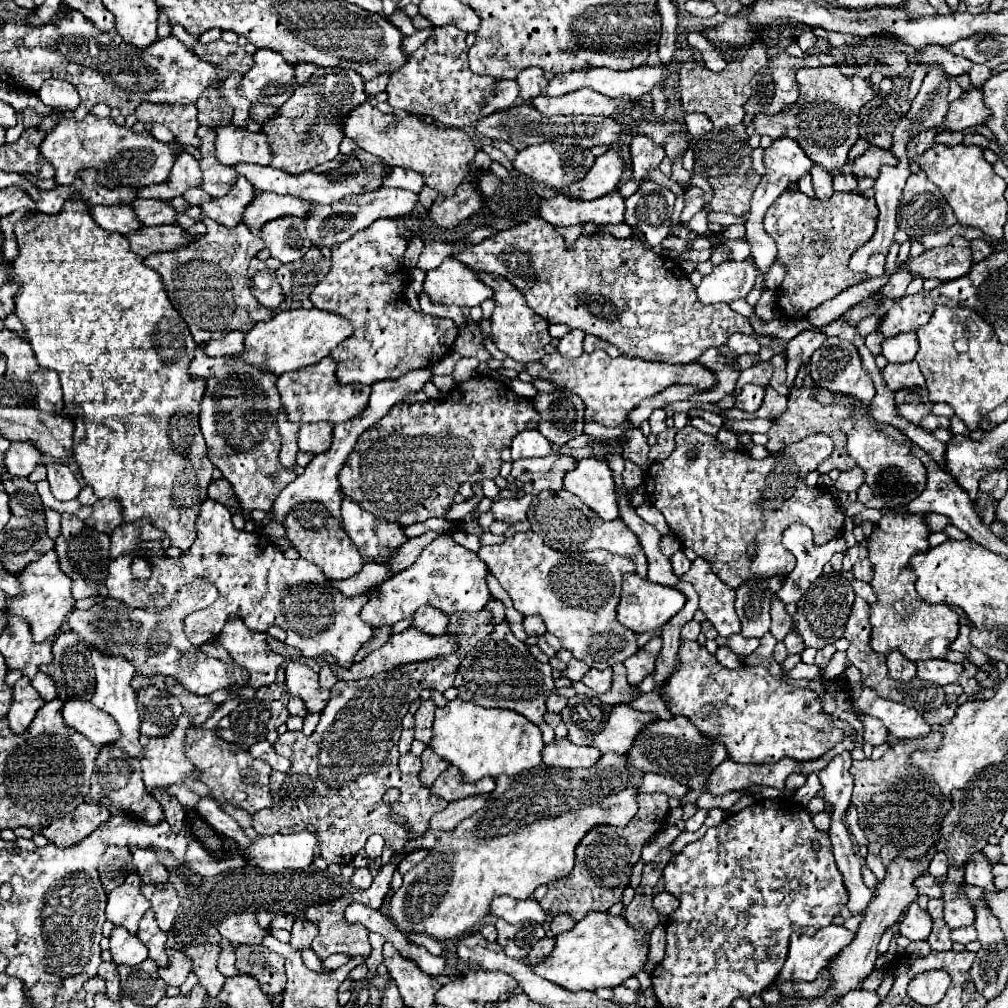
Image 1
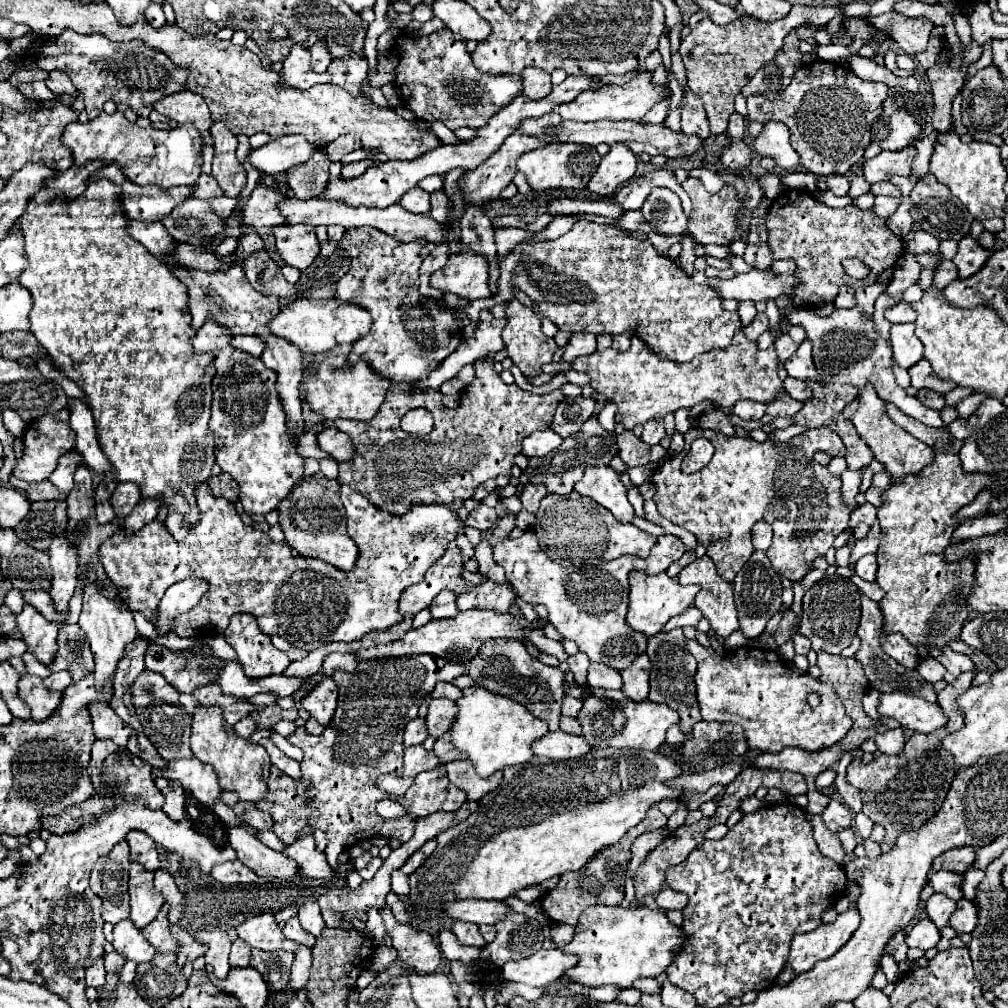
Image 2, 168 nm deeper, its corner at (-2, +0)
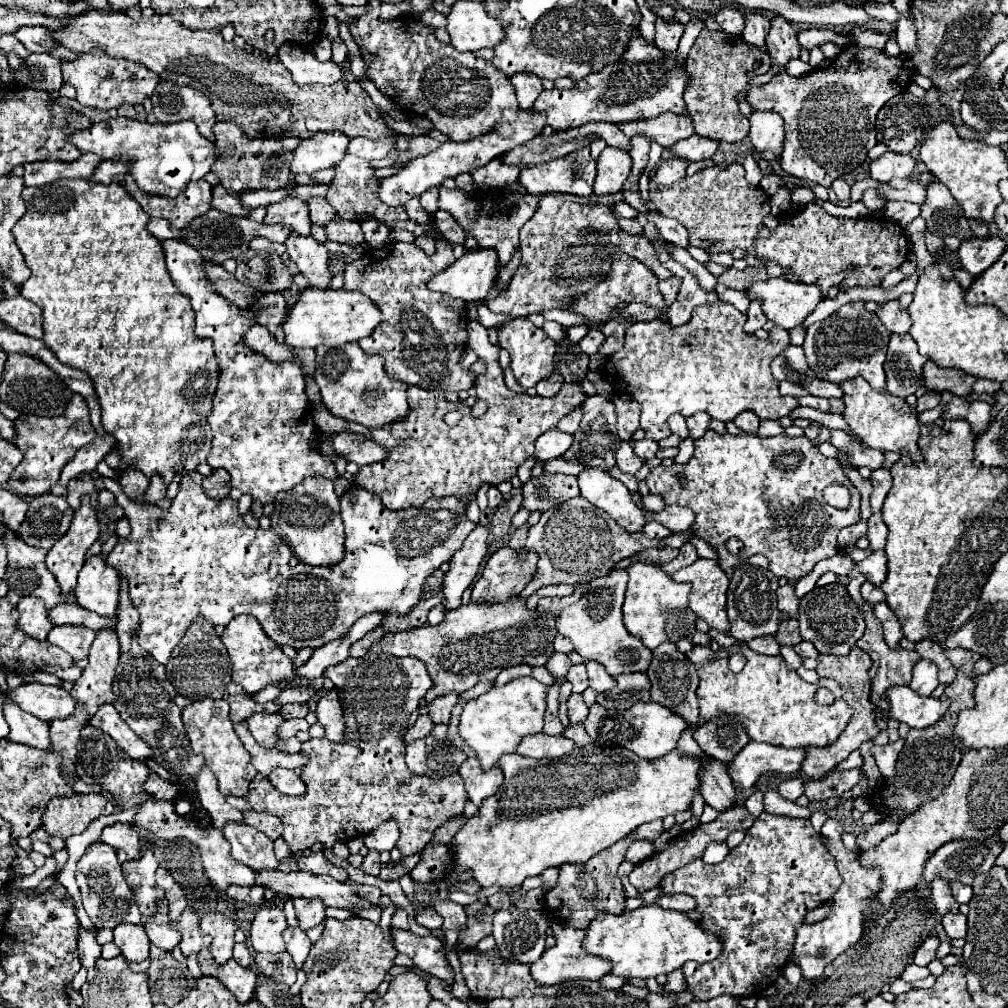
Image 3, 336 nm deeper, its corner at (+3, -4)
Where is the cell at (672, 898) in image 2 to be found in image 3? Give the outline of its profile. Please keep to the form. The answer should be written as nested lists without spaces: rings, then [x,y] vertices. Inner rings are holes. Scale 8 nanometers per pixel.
[[[663,894],[657,898],[657,904],[665,910],[679,910],[679,912],[689,912],[695,908],[695,900],[687,894]]]

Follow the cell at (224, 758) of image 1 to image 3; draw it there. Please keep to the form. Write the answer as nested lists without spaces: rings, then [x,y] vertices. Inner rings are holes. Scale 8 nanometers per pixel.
[[[199,700],[191,702],[183,708],[183,724],[187,730],[187,738],[195,754],[203,754],[205,764],[211,768],[215,778],[219,780],[219,792],[229,796],[245,796],[249,792],[249,784],[255,778],[257,770],[251,764],[251,756],[241,744],[239,736],[233,730],[229,720],[229,704],[225,700]]]

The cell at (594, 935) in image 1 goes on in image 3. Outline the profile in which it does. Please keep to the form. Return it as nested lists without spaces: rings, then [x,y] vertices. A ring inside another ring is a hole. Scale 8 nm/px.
[[[657,904],[641,906],[633,912],[619,916],[601,912],[591,920],[583,936],[583,950],[611,962],[611,974],[625,980],[655,978],[657,974],[669,974],[681,968],[687,960],[709,962],[721,952],[721,942],[689,920],[687,914],[677,910],[663,910]]]

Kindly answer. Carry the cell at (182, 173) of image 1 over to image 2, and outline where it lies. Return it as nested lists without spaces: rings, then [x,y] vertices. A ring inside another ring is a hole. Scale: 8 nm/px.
[[[202,174],[196,182],[196,198],[200,200],[210,200],[210,198],[216,198],[216,196],[222,196],[222,188],[216,184],[216,180],[208,174]]]

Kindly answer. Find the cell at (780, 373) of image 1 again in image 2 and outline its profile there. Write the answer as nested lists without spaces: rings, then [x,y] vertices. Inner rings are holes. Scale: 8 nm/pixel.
[[[790,376],[784,380],[784,390],[794,398],[794,400],[808,400],[808,398],[812,398],[812,390],[804,384],[804,382],[800,382],[800,380],[792,380]]]

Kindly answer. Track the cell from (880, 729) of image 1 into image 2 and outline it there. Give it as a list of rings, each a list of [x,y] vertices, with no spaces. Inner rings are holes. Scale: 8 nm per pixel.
[[[896,728],[896,730],[888,730],[884,734],[876,734],[876,746],[880,752],[884,754],[900,754],[904,750],[904,732],[902,728]]]

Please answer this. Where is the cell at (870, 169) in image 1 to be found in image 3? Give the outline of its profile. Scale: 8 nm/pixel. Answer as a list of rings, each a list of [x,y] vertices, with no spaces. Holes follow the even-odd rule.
[[[885,152],[881,158],[873,160],[869,166],[869,176],[879,182],[889,182],[893,178],[907,178],[915,168],[915,160],[909,154]]]

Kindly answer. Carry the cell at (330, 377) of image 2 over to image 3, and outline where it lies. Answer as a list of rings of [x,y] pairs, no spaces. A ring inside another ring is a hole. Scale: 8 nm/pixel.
[[[355,342],[343,344],[339,348],[319,346],[315,352],[317,358],[321,358],[321,364],[315,368],[313,378],[321,388],[321,400],[325,408],[333,416],[357,422],[367,428],[379,428],[407,414],[407,384],[393,380],[383,372],[383,358],[365,354]]]

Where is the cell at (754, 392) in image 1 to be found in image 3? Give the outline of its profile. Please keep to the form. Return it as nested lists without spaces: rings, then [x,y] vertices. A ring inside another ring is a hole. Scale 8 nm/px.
[[[741,412],[733,422],[735,422],[741,430],[745,430],[747,434],[757,434],[759,418],[757,418],[753,412]]]

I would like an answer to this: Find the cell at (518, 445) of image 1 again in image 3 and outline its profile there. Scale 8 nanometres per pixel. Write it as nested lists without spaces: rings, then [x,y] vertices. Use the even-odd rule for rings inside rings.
[[[549,430],[541,434],[535,442],[535,458],[537,460],[551,460],[563,456],[563,452],[573,444],[573,436],[559,432],[559,430]]]

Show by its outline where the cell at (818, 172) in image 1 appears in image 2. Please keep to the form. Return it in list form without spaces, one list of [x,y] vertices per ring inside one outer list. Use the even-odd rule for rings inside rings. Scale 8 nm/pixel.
[[[828,176],[826,184],[828,184],[828,190],[834,192],[836,196],[846,196],[850,190],[850,182],[846,176]]]

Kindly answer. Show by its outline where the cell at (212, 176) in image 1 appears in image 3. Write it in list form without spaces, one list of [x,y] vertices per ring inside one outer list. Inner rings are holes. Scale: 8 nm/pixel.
[[[217,122],[213,126],[215,132],[215,148],[221,154],[229,156],[217,156],[211,172],[217,174],[219,184],[227,188],[231,194],[241,194],[247,190],[275,190],[283,188],[293,174],[289,172],[289,154],[283,152],[277,138],[247,138],[241,128],[237,128],[233,122]]]

